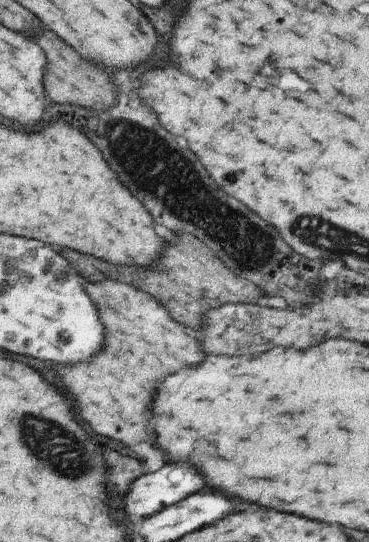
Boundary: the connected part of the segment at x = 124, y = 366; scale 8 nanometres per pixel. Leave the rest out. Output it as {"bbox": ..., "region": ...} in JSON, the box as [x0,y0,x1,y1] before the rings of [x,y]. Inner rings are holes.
{"bbox":[54,279,202,446],"region":[[[112,279],[84,282],[83,289],[92,304],[98,308],[98,318],[104,326],[104,338],[102,338],[104,342],[100,346],[100,352],[96,352],[96,356],[92,356],[88,362],[58,366],[58,372],[54,368],[54,374],[60,374],[62,386],[68,390],[72,400],[76,398],[78,416],[88,426],[92,424],[92,430],[96,434],[128,446],[136,442],[150,442],[152,432],[148,416],[144,414],[144,406],[148,406],[148,400],[152,398],[154,382],[184,366],[190,366],[192,362],[200,362],[202,350],[192,336],[184,334],[186,328],[172,320],[166,309],[147,292]]]}

